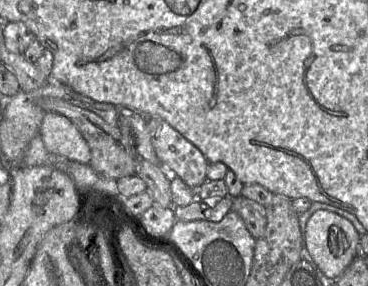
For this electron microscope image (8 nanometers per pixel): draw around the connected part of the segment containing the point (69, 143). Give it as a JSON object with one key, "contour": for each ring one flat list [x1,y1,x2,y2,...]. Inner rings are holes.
{"contour":[[46,112,40,133,45,148,50,153,79,163,90,163,90,147,79,129,67,117,55,112]]}

